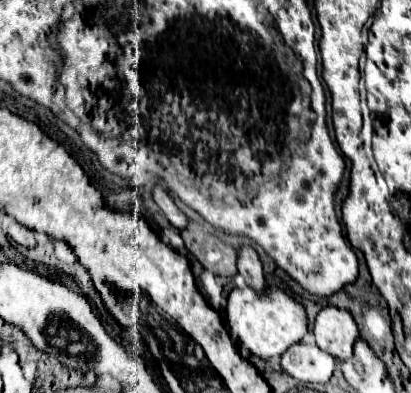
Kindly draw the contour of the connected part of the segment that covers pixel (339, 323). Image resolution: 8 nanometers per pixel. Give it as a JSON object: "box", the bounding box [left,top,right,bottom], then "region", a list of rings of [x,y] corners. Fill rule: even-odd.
{"box":[315,306,359,360],"region":[[[323,306],[315,320],[315,344],[323,348],[337,360],[347,360],[351,356],[353,342],[359,338],[355,320],[349,312],[341,312],[335,306]]]}

